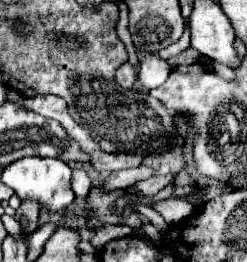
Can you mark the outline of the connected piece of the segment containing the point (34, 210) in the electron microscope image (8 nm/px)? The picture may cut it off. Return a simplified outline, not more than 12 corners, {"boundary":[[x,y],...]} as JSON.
{"boundary":[[34,201],[18,207],[16,221],[30,221],[28,233],[38,229],[40,207]]}

